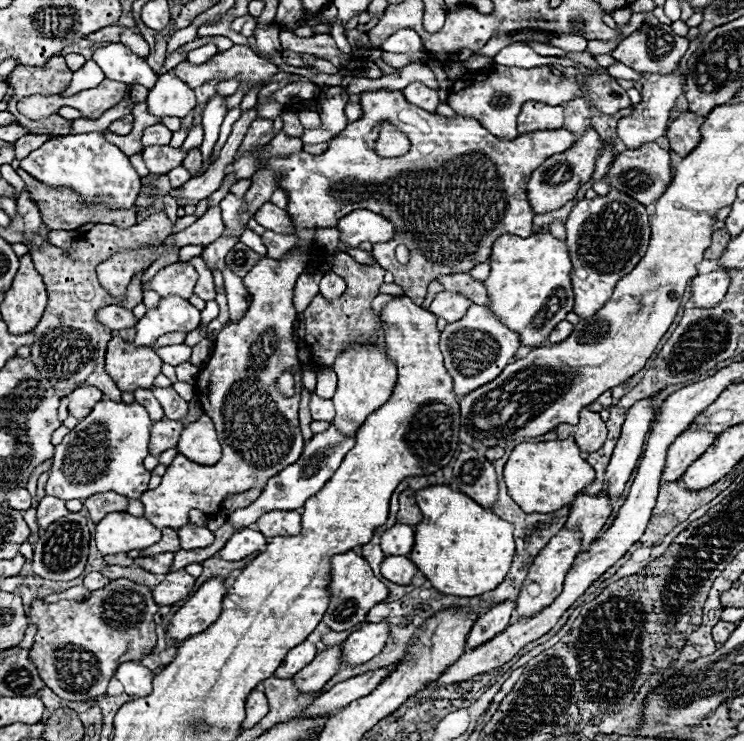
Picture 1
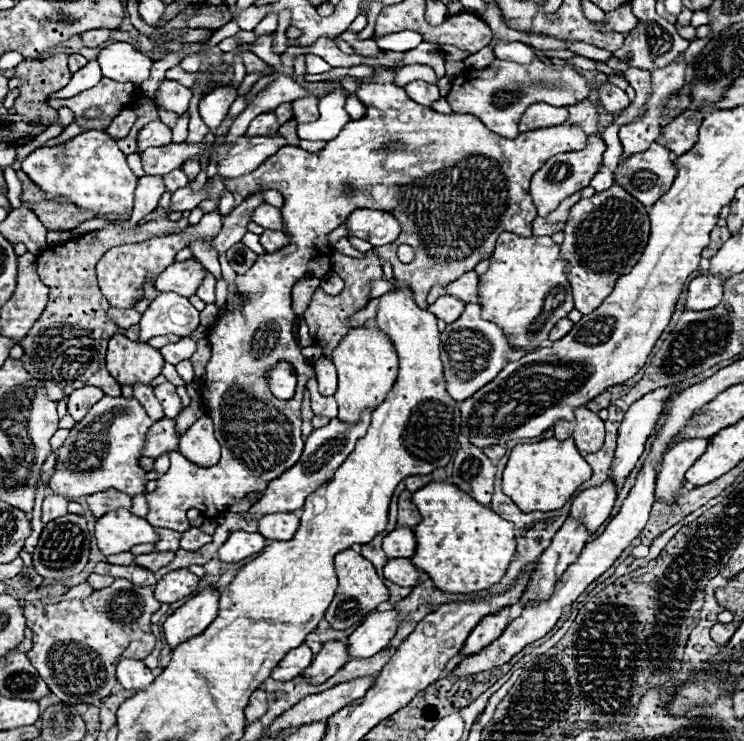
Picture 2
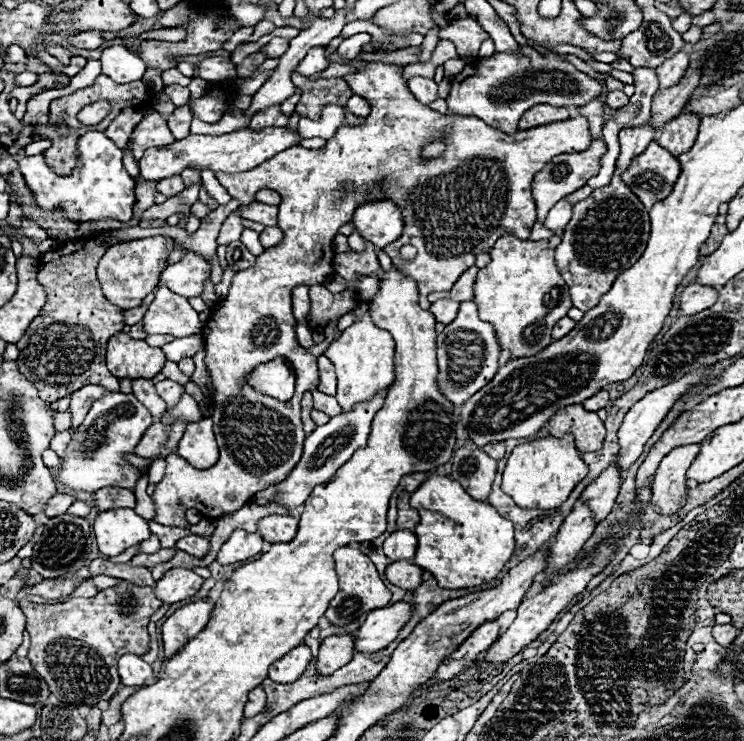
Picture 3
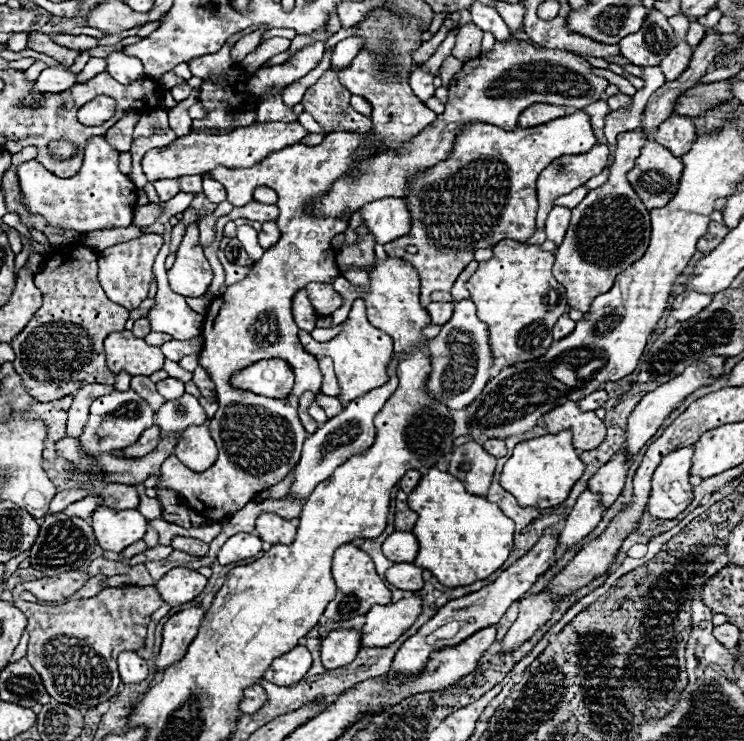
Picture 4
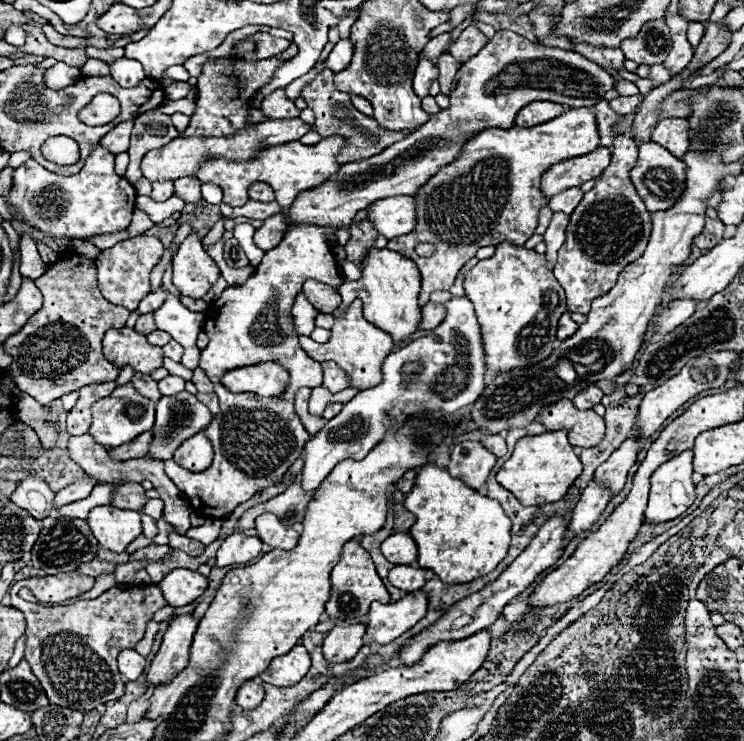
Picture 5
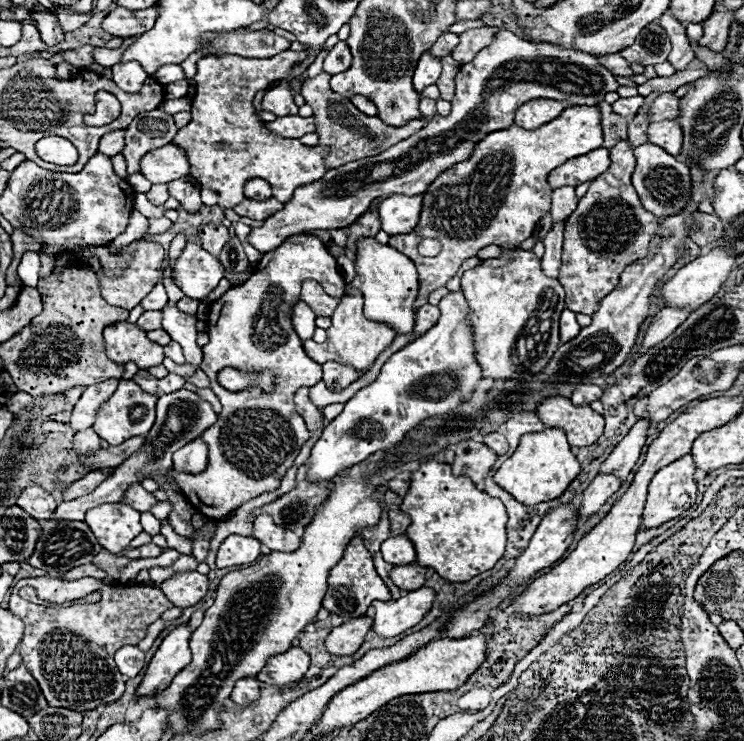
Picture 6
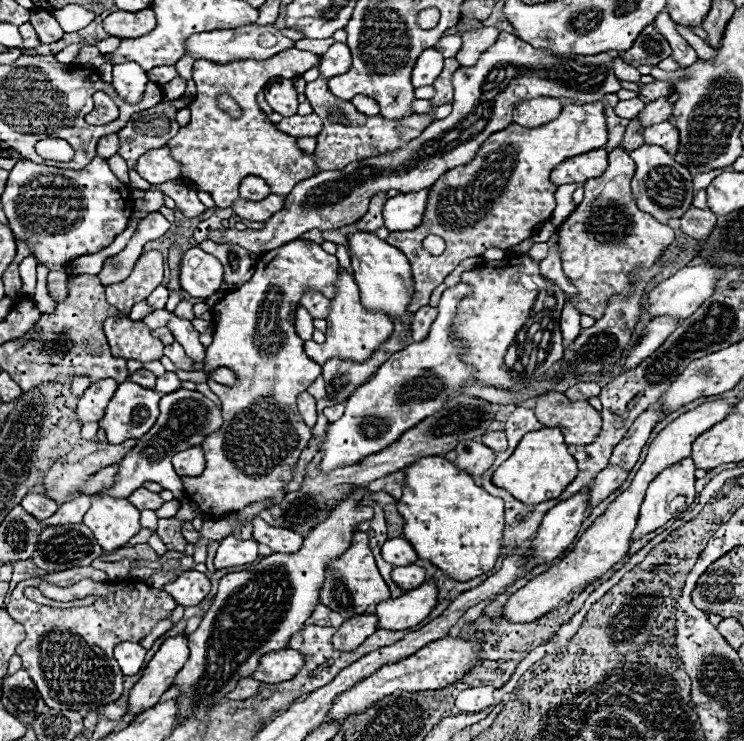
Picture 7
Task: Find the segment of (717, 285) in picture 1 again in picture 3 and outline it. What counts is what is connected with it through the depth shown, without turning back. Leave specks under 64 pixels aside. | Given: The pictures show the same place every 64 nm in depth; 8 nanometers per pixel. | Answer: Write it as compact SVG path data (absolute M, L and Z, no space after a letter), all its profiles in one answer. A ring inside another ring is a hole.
M690 284L680 294L678 316L694 316L700 310L710 308L714 302L716 302L716 288L700 286L700 284Z

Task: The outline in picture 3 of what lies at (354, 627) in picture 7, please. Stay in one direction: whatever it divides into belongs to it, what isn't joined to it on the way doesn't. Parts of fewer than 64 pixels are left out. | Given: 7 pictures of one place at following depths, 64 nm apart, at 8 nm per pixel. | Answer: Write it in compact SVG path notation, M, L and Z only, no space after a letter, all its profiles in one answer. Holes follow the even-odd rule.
M332 634L322 640L318 654L318 672L332 674L334 670L346 666L354 656L354 634Z

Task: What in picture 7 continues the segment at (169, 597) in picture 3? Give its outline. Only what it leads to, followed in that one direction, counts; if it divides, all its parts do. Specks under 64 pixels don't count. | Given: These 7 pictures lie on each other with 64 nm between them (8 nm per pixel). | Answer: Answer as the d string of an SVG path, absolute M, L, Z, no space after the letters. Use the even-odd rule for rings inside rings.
M188 570L180 574L174 582L166 584L164 590L180 604L180 606L196 606L210 592L210 580L206 574Z

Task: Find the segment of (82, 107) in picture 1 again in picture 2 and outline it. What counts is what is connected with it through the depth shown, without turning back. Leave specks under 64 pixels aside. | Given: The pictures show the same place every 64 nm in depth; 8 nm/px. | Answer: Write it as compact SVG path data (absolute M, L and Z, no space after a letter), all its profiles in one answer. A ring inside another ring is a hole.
M102 78L94 88L84 90L72 98L54 98L48 102L48 106L52 106L54 110L60 108L70 108L74 112L74 120L84 128L92 128L92 130L104 130L110 120L124 108L134 106L140 100L138 94L138 84L122 84L122 82L114 82L110 78ZM88 108L100 108L102 116L96 120L86 120L82 118L84 110Z

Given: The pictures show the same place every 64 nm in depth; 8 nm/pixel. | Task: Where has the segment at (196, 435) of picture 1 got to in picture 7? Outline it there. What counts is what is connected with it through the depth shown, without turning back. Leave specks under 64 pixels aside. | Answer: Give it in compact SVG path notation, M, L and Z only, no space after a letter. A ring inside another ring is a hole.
M194 446L190 450L178 452L172 458L172 466L178 476L198 476L204 470L204 450Z

